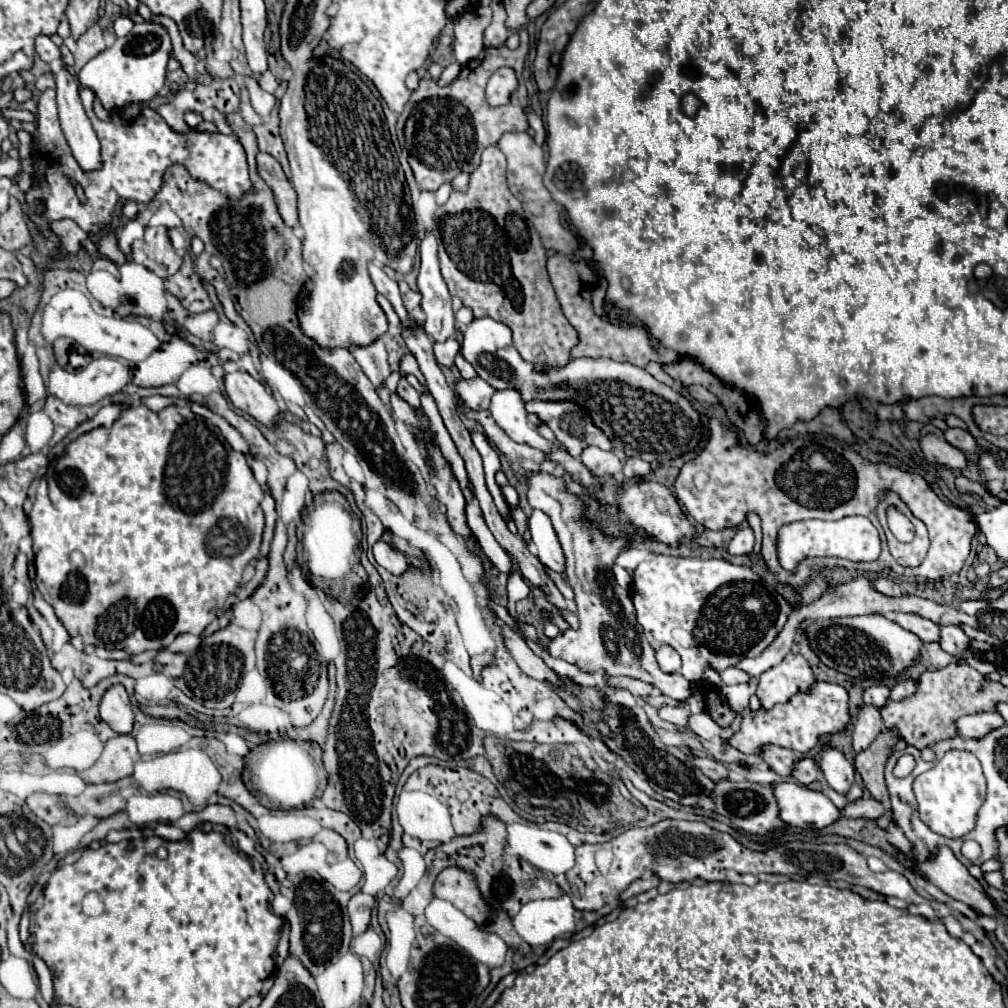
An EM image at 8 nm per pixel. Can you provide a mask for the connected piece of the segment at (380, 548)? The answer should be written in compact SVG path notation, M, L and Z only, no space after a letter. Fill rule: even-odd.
M375 542L373 544L373 556L375 556L375 562L383 568L387 568L391 574L399 574L399 572L405 572L409 562L405 558L405 554L401 554L397 548L393 548L391 544L387 542Z

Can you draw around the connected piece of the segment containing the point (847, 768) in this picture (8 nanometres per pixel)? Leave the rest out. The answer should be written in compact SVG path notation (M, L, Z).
M827 748L821 752L821 760L819 760L819 768L827 780L827 784L839 792L839 794L847 794L853 780L855 780L855 768L851 762L847 762L847 758L835 750L835 748Z

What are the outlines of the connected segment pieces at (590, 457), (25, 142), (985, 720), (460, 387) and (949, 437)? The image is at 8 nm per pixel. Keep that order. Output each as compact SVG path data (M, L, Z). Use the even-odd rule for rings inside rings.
M595 446L583 450L581 462L591 472L595 472L595 476L607 476L607 474L615 476L615 474L619 474L623 470L623 462L613 452L605 452L605 450L599 450Z
M17 130L19 136L19 156L29 158L33 154L33 136L25 130Z
M983 712L979 716L965 716L963 720L959 720L959 734L963 738L981 740L989 732L993 732L995 728L1001 728L1003 724L1005 724L1005 720L997 712Z
M459 378L456 381L454 394L463 408L487 410L495 390L485 380L479 380L479 378L463 380L463 378Z
M949 428L949 430L945 432L945 440L947 440L951 446L959 448L961 452L965 452L965 454L975 454L975 452L979 450L975 438L973 438L969 432L959 430L959 428Z

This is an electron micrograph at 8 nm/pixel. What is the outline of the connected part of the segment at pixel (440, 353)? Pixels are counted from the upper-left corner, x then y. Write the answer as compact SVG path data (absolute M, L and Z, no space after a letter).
M447 340L447 342L435 344L435 358L443 366L453 366L453 360L455 360L457 352L459 352L457 340Z

